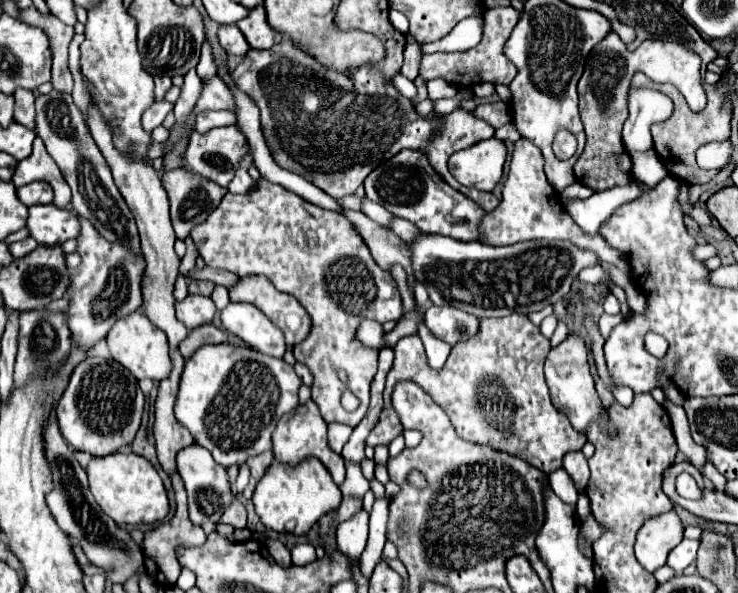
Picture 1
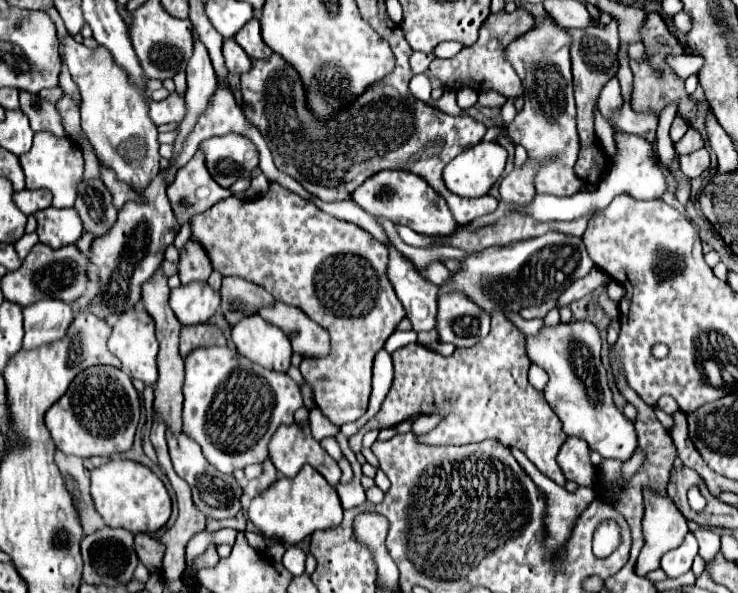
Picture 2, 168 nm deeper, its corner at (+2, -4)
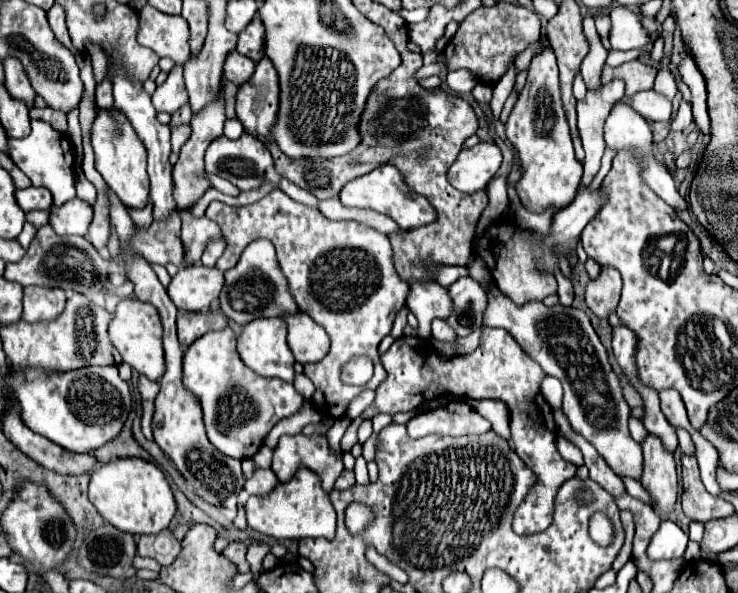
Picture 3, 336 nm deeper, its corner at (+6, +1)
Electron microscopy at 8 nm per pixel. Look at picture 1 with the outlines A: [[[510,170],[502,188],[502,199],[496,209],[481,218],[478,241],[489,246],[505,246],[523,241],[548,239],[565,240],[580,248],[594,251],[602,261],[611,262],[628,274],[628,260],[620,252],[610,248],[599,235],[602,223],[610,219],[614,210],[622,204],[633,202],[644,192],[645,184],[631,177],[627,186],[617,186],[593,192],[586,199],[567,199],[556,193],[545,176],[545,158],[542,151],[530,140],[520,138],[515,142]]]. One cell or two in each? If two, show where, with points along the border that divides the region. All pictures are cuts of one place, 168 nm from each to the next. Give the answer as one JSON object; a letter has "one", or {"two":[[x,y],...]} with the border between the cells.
{"A":{"two":[[560,194],[558,200],[572,219],[584,231],[598,235]]}}

